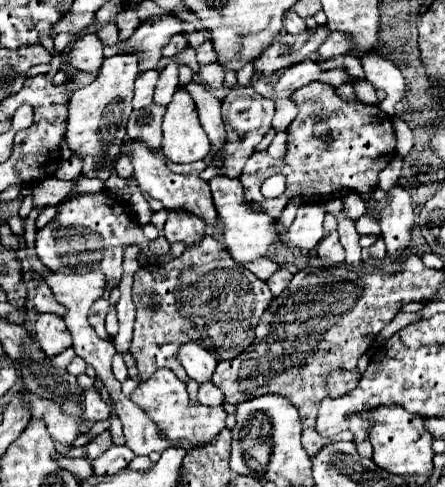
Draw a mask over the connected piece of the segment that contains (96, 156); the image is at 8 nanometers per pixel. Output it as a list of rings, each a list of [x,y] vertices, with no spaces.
[[[114,55],[108,57],[100,69],[100,75],[96,77],[94,83],[78,89],[72,93],[72,101],[68,105],[68,129],[66,129],[66,143],[72,151],[72,155],[80,157],[84,167],[82,173],[86,177],[96,177],[106,181],[112,175],[112,167],[106,167],[110,163],[114,163],[120,155],[120,145],[126,141],[126,123],[130,119],[132,113],[132,93],[134,93],[134,81],[138,77],[138,59],[136,55]]]

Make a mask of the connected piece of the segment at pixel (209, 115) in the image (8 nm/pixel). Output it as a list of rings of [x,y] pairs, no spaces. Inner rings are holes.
[[[196,81],[188,83],[188,93],[198,107],[200,123],[202,123],[204,131],[208,133],[208,139],[210,139],[212,147],[216,149],[216,157],[218,157],[218,153],[224,145],[224,123],[220,117],[220,99]]]

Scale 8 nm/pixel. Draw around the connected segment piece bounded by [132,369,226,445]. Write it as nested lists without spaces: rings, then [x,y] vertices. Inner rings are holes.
[[[158,369],[148,381],[140,383],[134,393],[132,401],[138,403],[148,417],[154,419],[154,423],[166,433],[166,439],[176,441],[176,439],[188,439],[196,445],[212,441],[224,427],[226,427],[226,411],[224,407],[206,407],[206,405],[190,405],[186,383],[182,383],[172,371],[168,369]]]

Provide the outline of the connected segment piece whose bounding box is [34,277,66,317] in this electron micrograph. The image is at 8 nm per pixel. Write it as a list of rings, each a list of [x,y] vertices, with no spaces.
[[[36,277],[36,297],[34,297],[34,307],[38,313],[56,313],[60,317],[64,317],[66,309],[54,299],[52,291],[48,289],[48,285],[44,283],[42,277]]]

